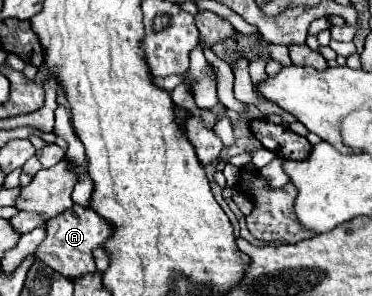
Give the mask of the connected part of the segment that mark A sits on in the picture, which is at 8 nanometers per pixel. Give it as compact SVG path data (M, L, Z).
M76 204L76 206L72 206L72 210L66 210L60 216L48 220L46 230L48 230L48 236L36 250L36 256L44 264L54 268L58 274L76 280L76 278L84 276L86 272L96 272L96 262L94 262L92 252L94 252L94 248L100 248L112 236L114 226L108 220L104 220L102 216L98 216L94 208Z

